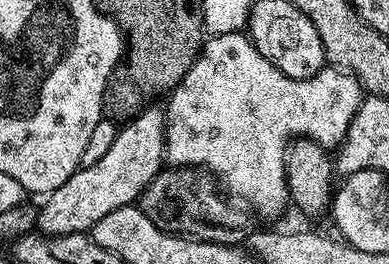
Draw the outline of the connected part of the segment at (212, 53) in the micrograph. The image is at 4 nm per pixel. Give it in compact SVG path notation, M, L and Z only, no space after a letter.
M245 33L237 34L216 34L207 37L202 43L202 50L198 54L198 58L192 64L192 68L188 68L188 72L184 76L184 80L179 86L174 87L169 95L170 103L164 106L166 115L166 157L165 161L171 167L175 166L196 166L208 171L220 183L221 189L227 195L233 196L239 203L245 204L259 219L262 218L278 218L285 212L286 206L291 205L290 189L286 183L286 152L292 137L306 137L313 142L319 142L320 145L327 148L337 148L341 146L343 140L346 139L348 128L352 124L352 120L356 116L356 112L362 104L364 91L362 85L358 82L353 74L341 68L324 68L320 72L316 72L316 76L305 78L304 80L296 80L284 76L284 72L280 72L280 68L276 68L270 63L270 59L265 58L253 42Z

